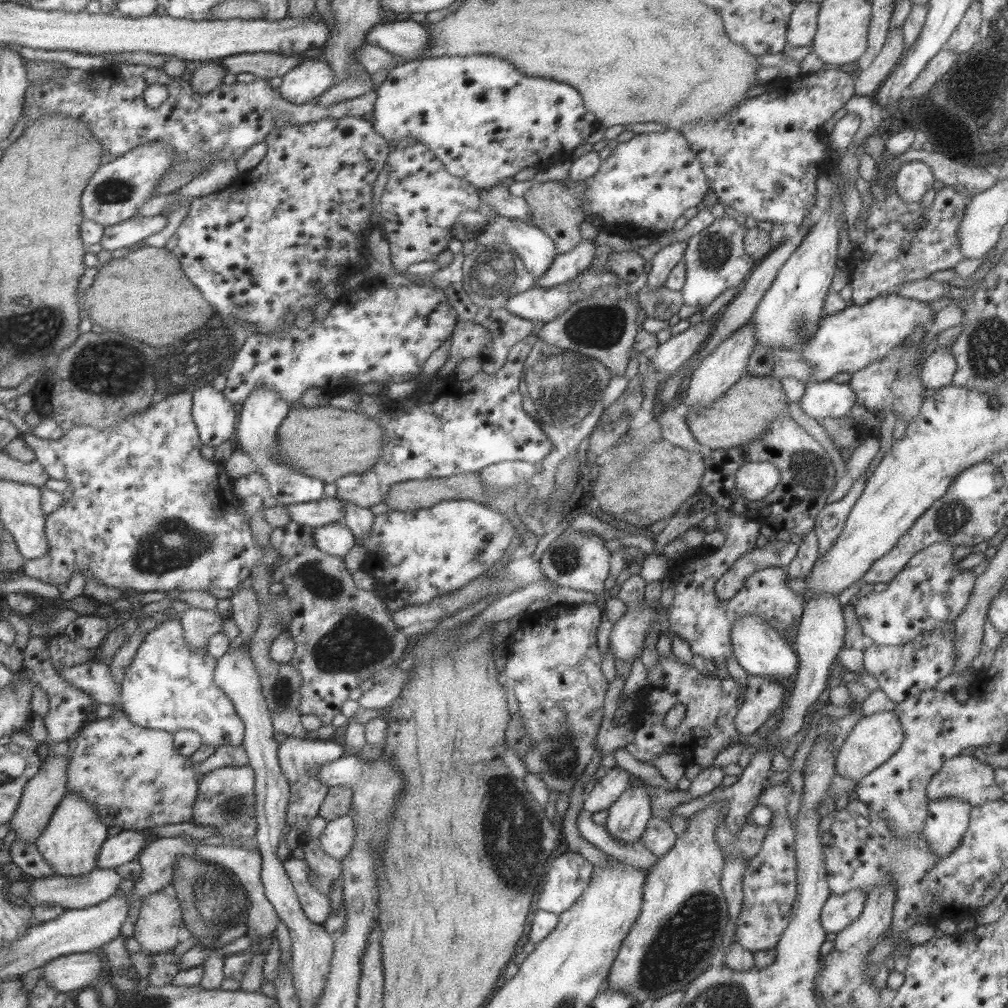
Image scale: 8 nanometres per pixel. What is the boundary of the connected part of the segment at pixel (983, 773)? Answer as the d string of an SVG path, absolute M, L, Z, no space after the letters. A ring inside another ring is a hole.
M960 754L950 759L945 759L941 768L931 776L926 788L929 801L953 797L963 799L970 806L977 806L988 800L1001 799L1003 791L995 784L994 768L975 759L973 755Z

